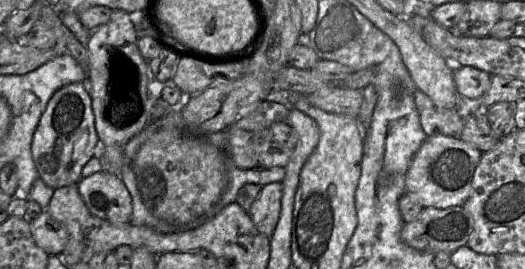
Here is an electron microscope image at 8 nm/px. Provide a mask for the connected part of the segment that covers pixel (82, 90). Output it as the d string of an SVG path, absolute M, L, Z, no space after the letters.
M72 83L50 98L34 132L31 154L40 179L53 190L76 185L84 165L104 146L95 129L91 98L83 83Z

